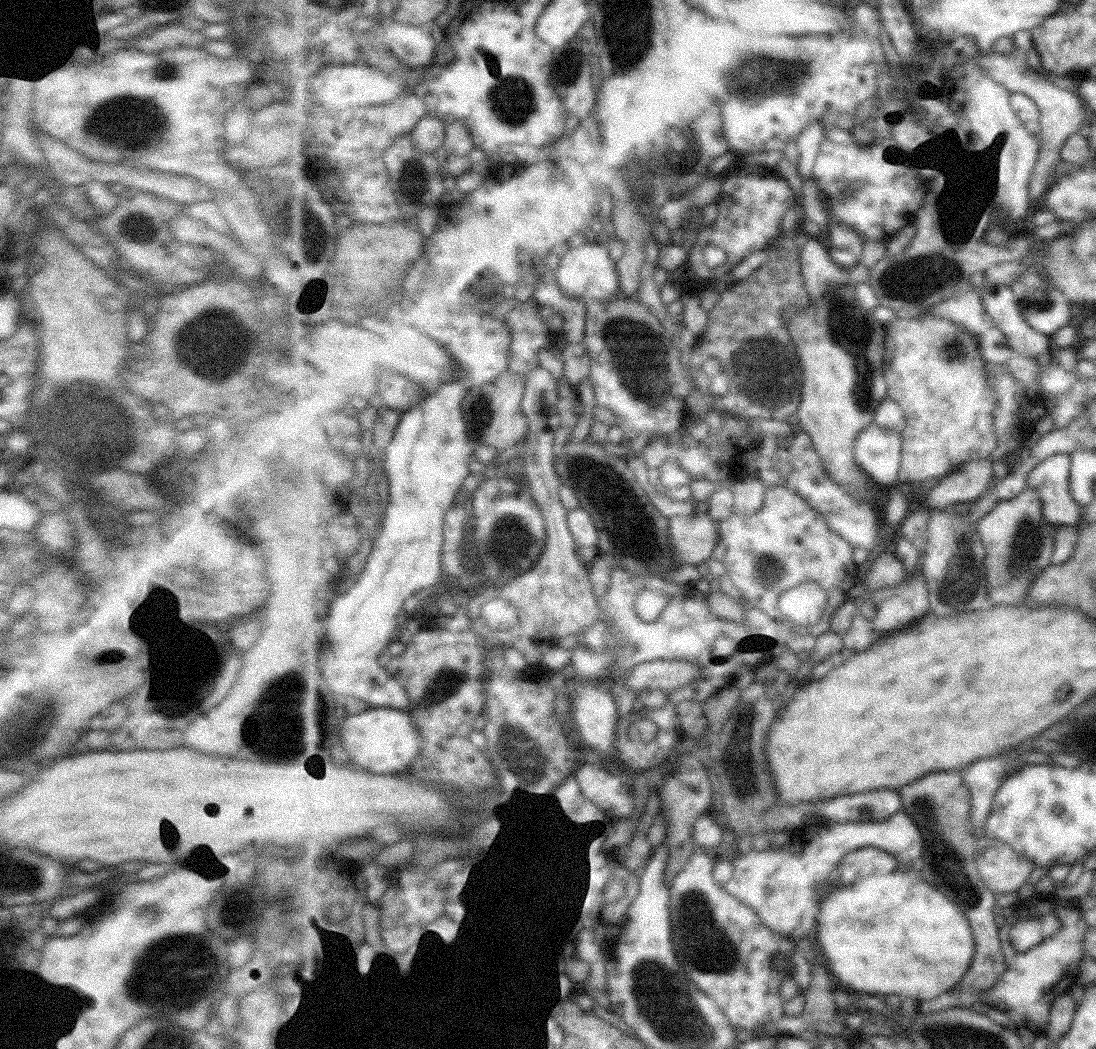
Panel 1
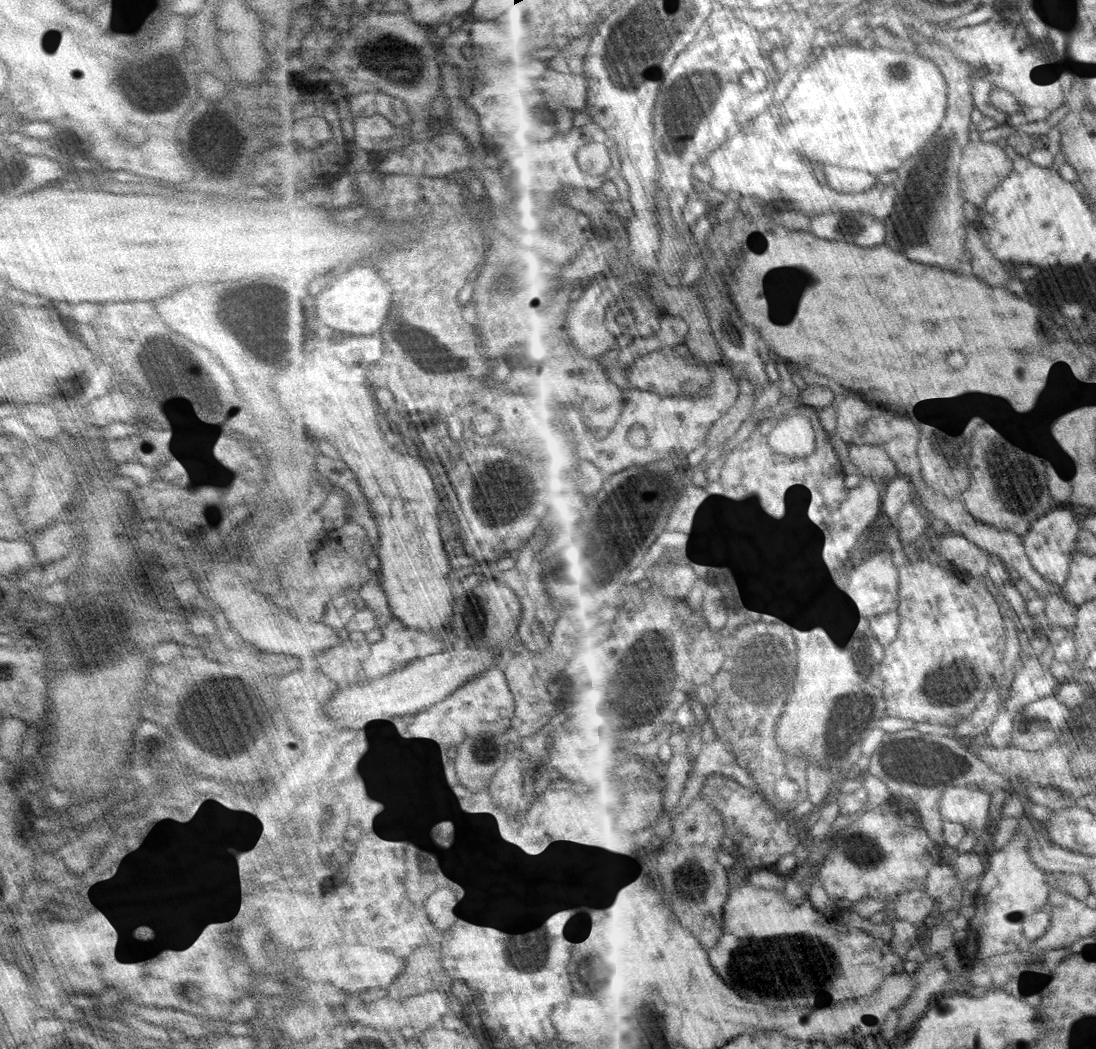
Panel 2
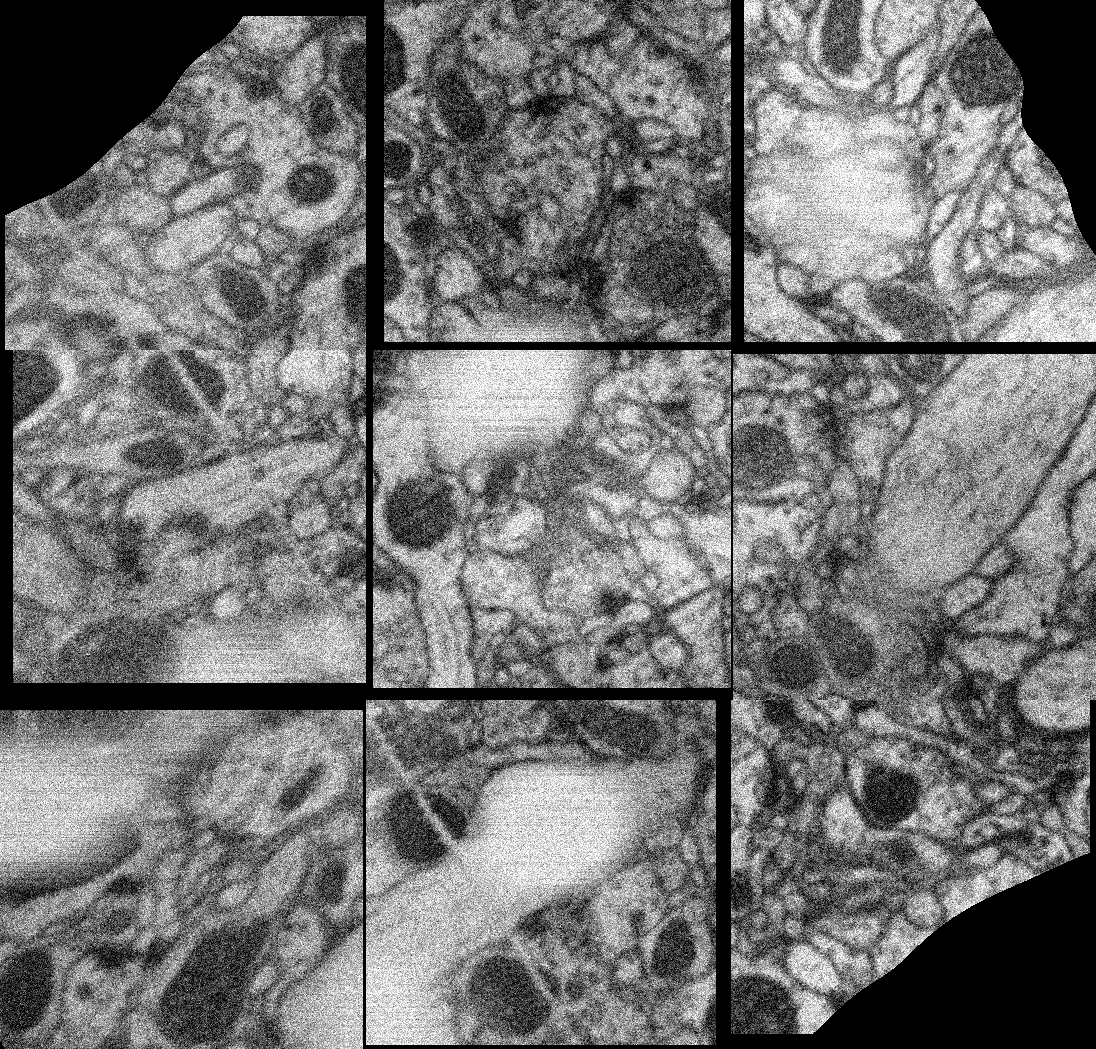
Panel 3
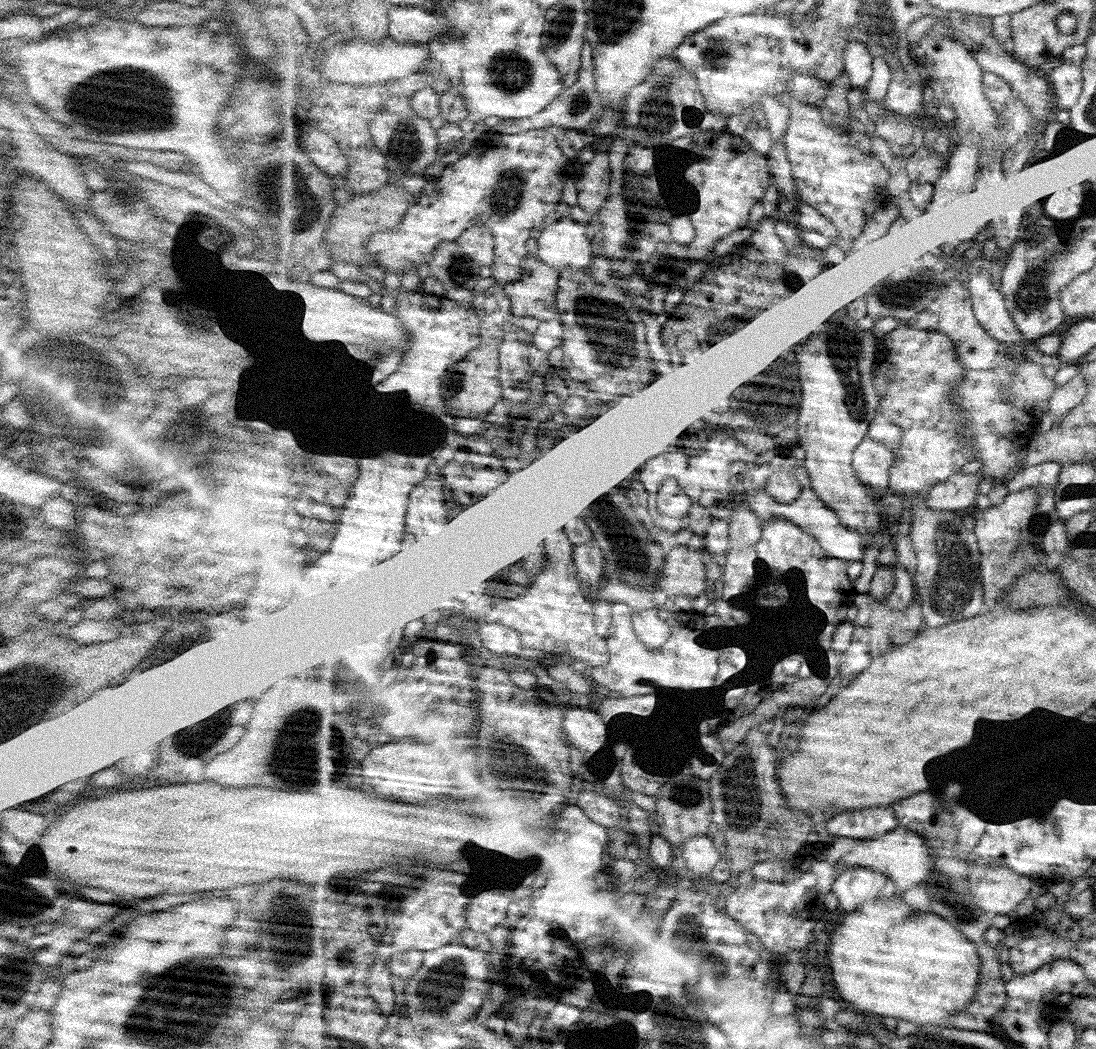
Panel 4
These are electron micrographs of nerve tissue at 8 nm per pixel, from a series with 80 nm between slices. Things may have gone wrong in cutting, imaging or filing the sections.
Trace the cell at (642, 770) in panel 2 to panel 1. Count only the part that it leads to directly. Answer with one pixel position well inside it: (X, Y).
(630, 228)

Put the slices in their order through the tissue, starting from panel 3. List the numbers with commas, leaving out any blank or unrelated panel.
3, 4, 1, 2

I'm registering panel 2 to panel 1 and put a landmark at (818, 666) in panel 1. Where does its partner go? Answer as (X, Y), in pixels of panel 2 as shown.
(806, 375)

